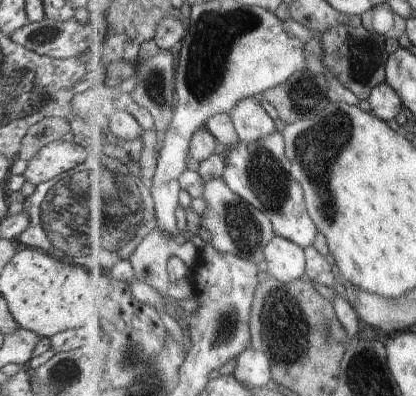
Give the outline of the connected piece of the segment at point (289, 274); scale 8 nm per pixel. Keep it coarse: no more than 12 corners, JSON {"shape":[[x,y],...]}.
{"shape":[[277,236],[266,249],[268,275],[292,282],[308,273],[308,251]]}

